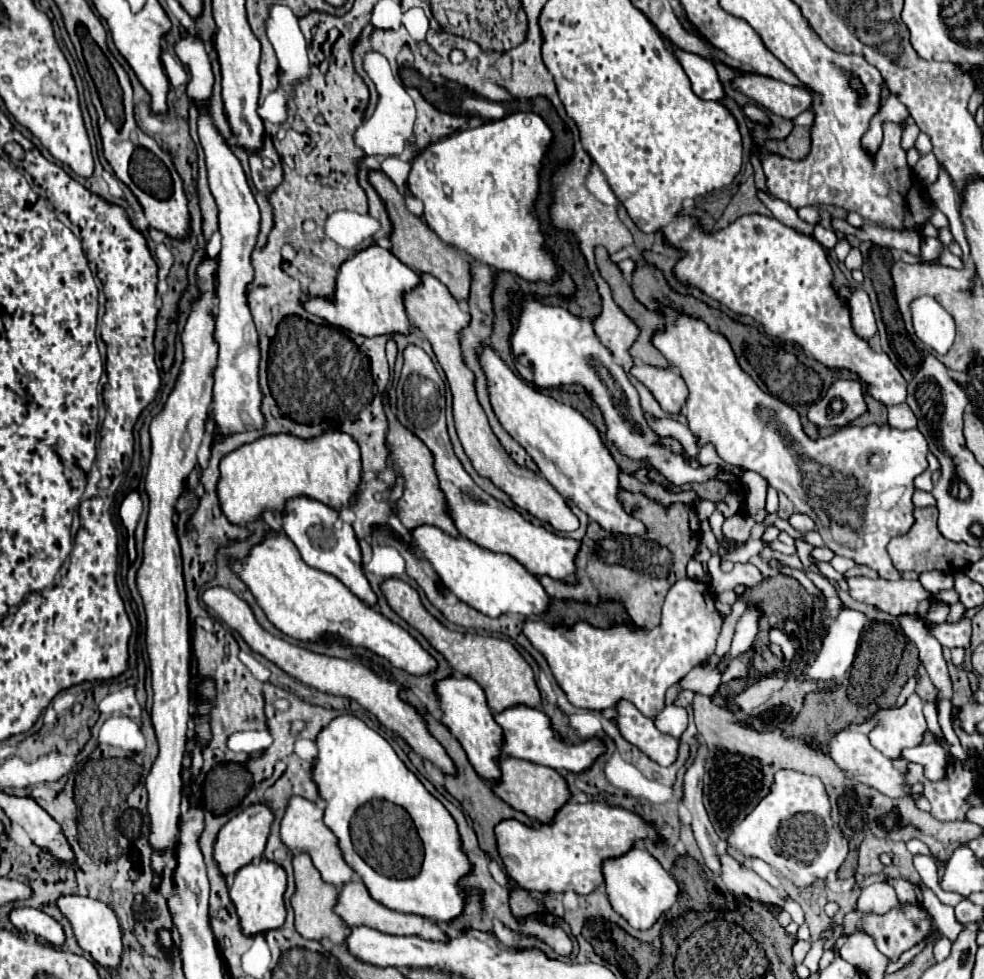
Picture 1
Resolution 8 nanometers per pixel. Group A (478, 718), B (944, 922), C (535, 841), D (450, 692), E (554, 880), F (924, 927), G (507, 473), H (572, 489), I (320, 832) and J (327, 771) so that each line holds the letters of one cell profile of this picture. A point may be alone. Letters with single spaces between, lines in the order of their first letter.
A D
B
C E
F
G
H
I
J

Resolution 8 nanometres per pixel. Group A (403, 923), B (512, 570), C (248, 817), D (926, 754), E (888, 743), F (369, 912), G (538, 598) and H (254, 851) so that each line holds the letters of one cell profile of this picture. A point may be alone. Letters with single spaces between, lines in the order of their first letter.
A F
B G
C H
D
E

